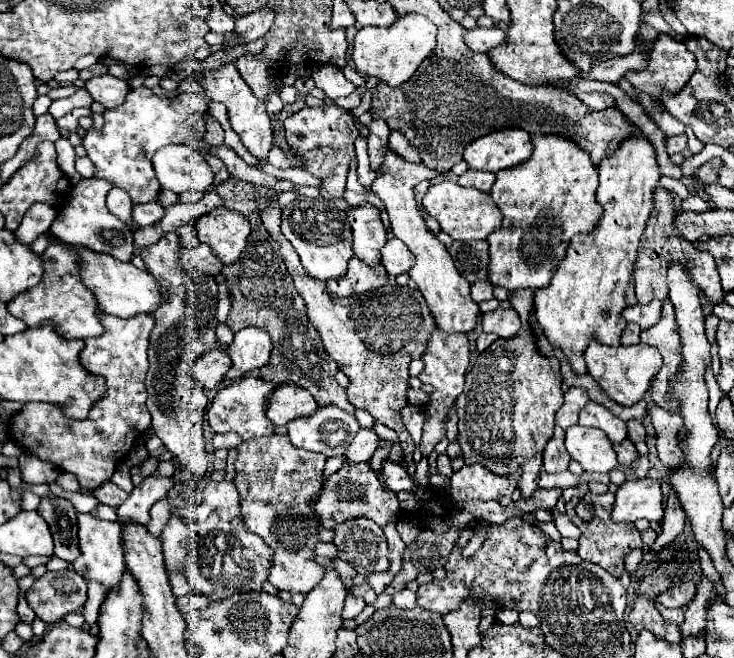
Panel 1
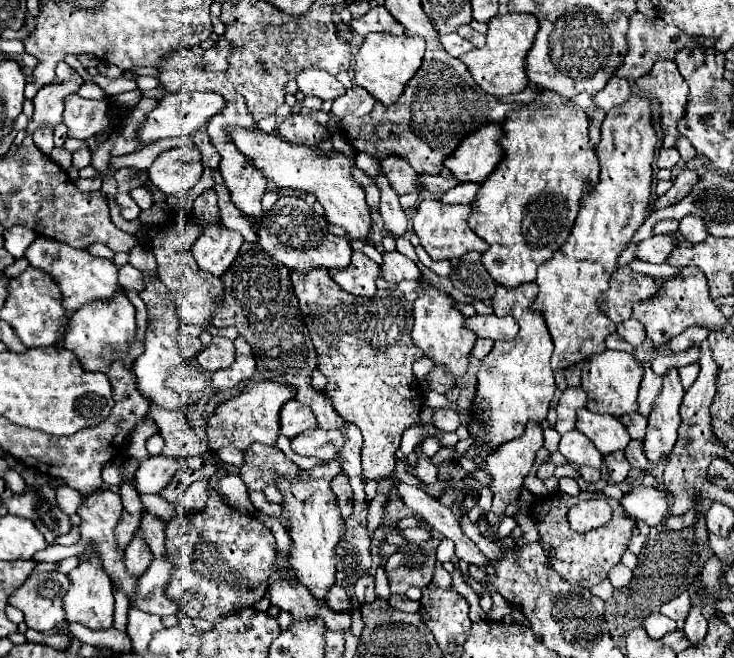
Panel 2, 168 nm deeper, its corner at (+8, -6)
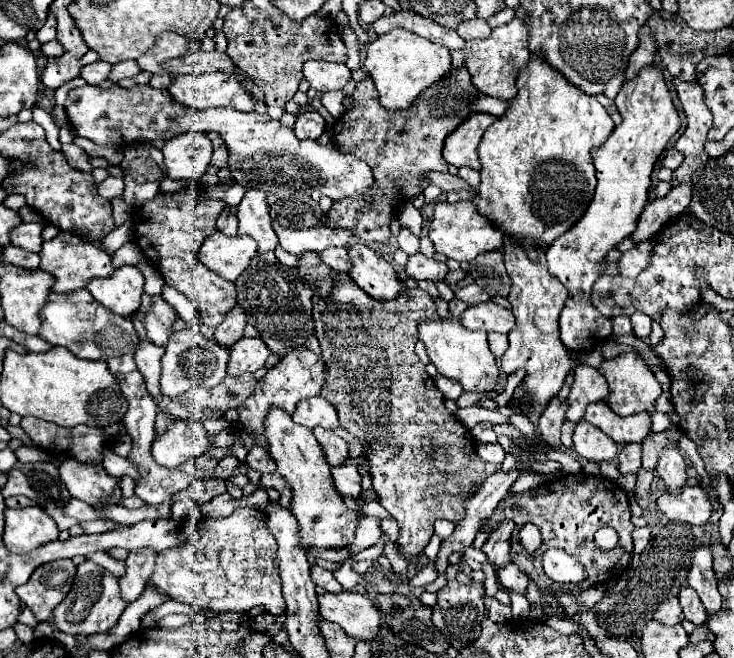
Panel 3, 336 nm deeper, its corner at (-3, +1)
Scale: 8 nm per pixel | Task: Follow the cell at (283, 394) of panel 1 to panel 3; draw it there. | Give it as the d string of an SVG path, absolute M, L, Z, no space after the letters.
M309 397L299 401L295 413L293 413L293 421L303 425L303 427L325 427L325 429L335 429L339 427L339 419L337 419L337 411L331 403L327 403L327 399L323 397Z

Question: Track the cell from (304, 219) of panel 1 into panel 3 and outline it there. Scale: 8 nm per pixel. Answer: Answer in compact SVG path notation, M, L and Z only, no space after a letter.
M305 191L283 197L271 205L271 221L273 221L273 229L279 237L279 245L293 255L303 255L307 251L321 253L327 247L349 247L349 243L355 239L355 235L351 235L351 231L347 231L347 229L331 229L323 223L323 219L327 219L327 213L323 213L319 203Z

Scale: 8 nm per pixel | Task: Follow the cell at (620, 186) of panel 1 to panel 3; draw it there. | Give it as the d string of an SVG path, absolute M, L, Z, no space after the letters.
M643 67L635 79L623 83L619 95L615 97L615 105L623 121L593 153L593 165L597 169L595 197L579 223L555 239L555 243L551 243L545 251L551 275L555 275L555 279L559 279L569 291L559 319L561 341L569 351L577 353L595 349L613 333L611 319L599 315L591 303L591 287L607 269L607 253L635 231L639 215L649 201L655 161L681 127L669 87L657 67Z

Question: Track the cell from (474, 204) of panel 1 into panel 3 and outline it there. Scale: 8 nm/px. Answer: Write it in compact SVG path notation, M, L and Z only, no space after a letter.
M459 201L459 203L455 203L455 205L451 205L451 203L435 203L433 221L431 221L431 225L429 225L429 239L433 241L437 253L443 253L445 257L455 259L455 261L459 261L459 263L463 263L463 261L473 261L481 251L497 251L497 249L503 247L503 235L501 235L497 229L493 229L493 225L491 225L483 215L477 213L473 201Z

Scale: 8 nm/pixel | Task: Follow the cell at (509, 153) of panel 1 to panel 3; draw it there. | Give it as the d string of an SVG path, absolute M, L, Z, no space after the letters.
M473 113L467 123L461 123L447 139L445 139L445 149L443 149L443 159L449 165L455 167L469 167L469 169L479 169L479 157L477 157L477 147L479 139L483 137L485 129L493 125L497 117L489 113Z

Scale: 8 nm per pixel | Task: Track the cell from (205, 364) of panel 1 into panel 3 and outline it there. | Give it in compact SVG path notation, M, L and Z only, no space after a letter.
M235 305L227 315L225 321L215 329L215 341L221 347L233 347L241 337L243 337L243 329L245 329L247 321L245 321L245 311Z

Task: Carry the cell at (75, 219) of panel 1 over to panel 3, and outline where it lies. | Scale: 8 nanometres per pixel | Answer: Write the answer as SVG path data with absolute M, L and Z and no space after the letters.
M107 177L105 181L101 181L97 185L99 195L108 201L115 198L115 195L121 195L124 191L124 180L123 177Z

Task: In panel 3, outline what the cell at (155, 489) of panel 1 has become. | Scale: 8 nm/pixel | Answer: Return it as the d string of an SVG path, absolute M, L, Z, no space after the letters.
M175 419L169 423L165 435L157 437L151 445L153 459L163 467L179 467L187 459L201 457L209 449L205 427L201 421Z

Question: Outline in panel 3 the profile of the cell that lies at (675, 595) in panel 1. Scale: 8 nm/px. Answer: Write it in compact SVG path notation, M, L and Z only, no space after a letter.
M683 587L679 591L679 603L681 603L681 609L683 609L683 615L685 619L693 621L695 625L705 625L707 621L707 613L699 601L699 595L695 589L691 587Z

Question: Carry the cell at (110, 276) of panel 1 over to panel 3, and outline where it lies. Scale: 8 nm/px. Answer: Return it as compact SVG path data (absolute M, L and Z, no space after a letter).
M63 231L55 239L43 243L39 257L41 257L39 267L55 277L55 285L53 285L55 293L71 293L77 289L85 289L91 279L107 279L109 275L115 273L111 255L107 255L97 245L91 245L91 243L79 239L71 233L63 233Z

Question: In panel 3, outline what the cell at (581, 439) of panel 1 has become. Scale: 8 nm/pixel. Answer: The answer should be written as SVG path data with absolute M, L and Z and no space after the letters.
M579 421L575 425L573 443L575 443L575 451L579 453L579 457L597 461L597 463L613 461L619 451L611 437L607 437L603 431L599 431L595 425L587 421Z

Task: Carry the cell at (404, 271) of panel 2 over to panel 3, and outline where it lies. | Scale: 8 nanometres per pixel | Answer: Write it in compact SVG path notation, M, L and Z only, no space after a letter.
M415 253L415 255L409 255L409 259L405 263L405 273L417 281L419 279L441 281L447 273L447 265L439 263L435 259L429 259L423 253Z

